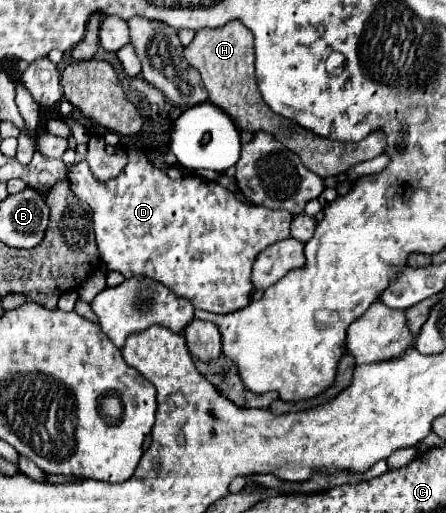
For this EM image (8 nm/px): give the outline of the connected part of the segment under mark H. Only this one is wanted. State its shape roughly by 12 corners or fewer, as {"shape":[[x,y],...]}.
{"shape":[[230,21],[184,49],[210,103],[242,131],[266,131],[316,175],[384,153],[376,131],[330,141],[262,99],[252,33]]}

